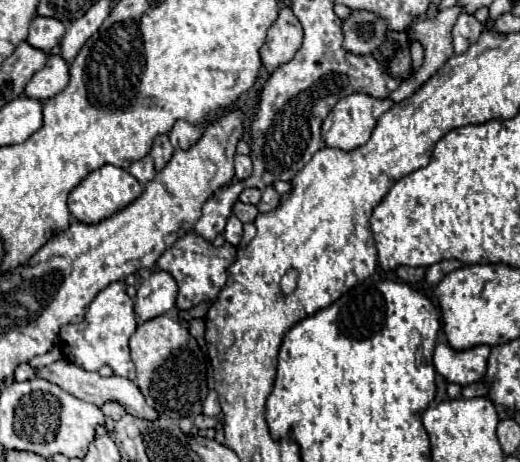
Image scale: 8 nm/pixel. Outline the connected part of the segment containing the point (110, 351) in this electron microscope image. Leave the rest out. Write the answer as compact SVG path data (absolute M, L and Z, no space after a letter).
M124 281L110 283L94 297L82 323L62 327L60 331L60 345L64 351L62 355L74 365L90 371L98 371L98 367L110 365L114 375L134 381L136 373L134 373L134 363L130 359L128 339L136 331L136 325L138 317L134 313L134 301L126 295L126 283Z

